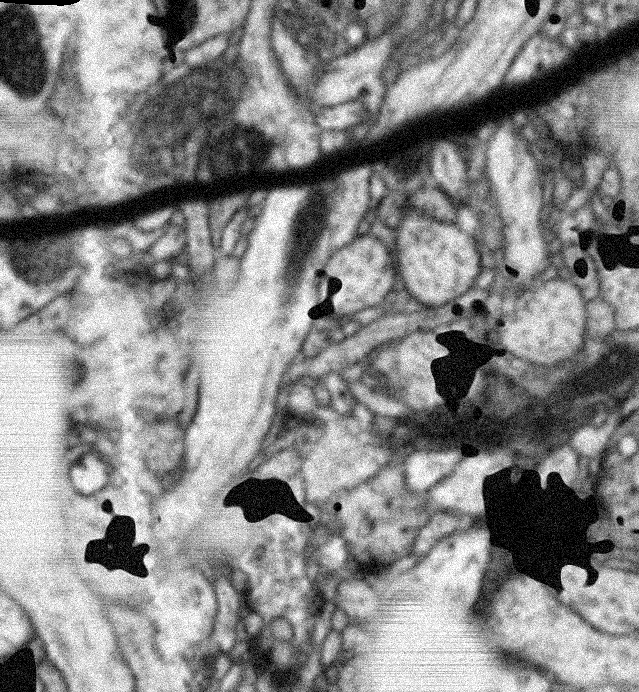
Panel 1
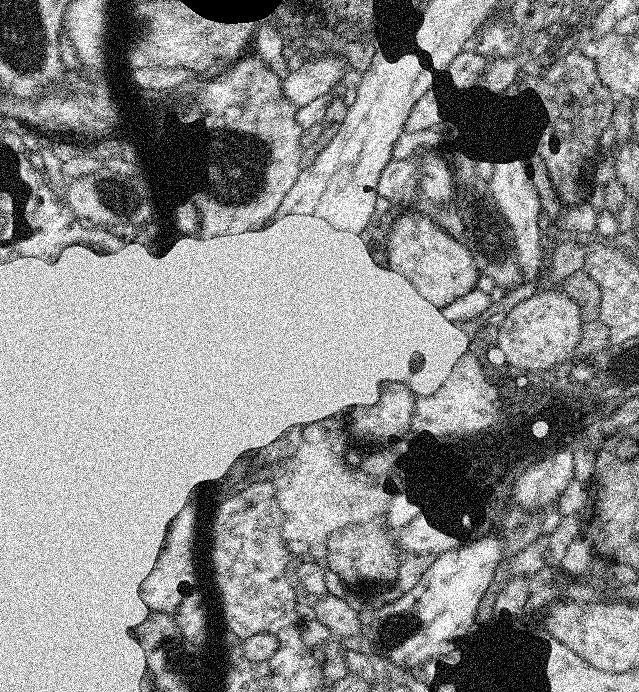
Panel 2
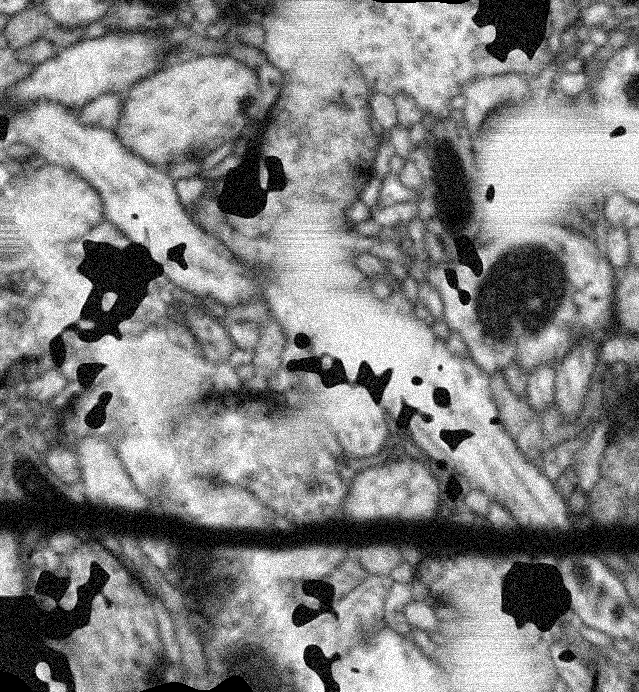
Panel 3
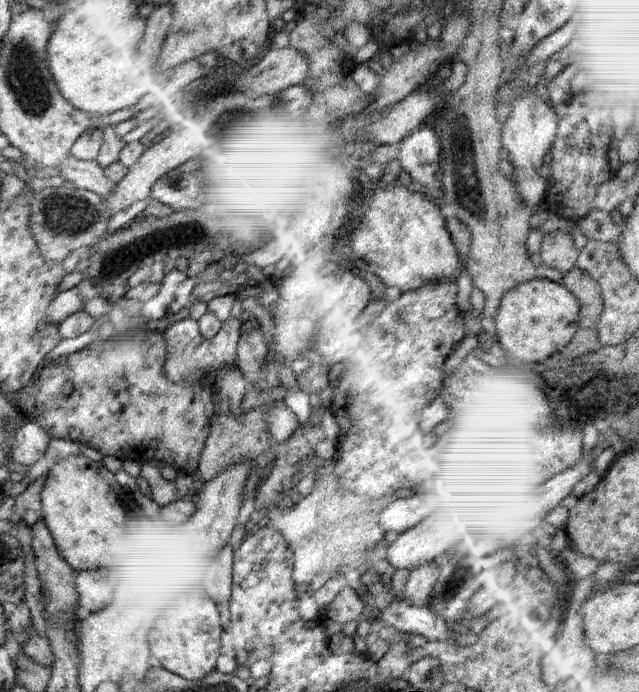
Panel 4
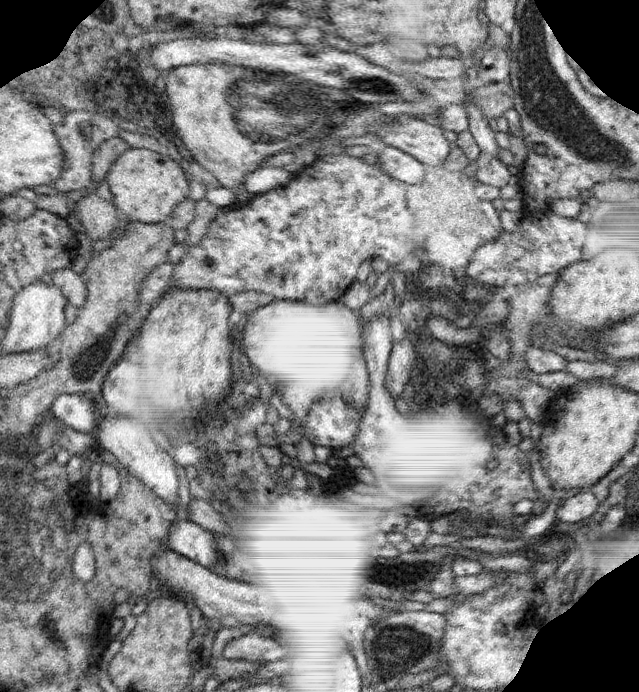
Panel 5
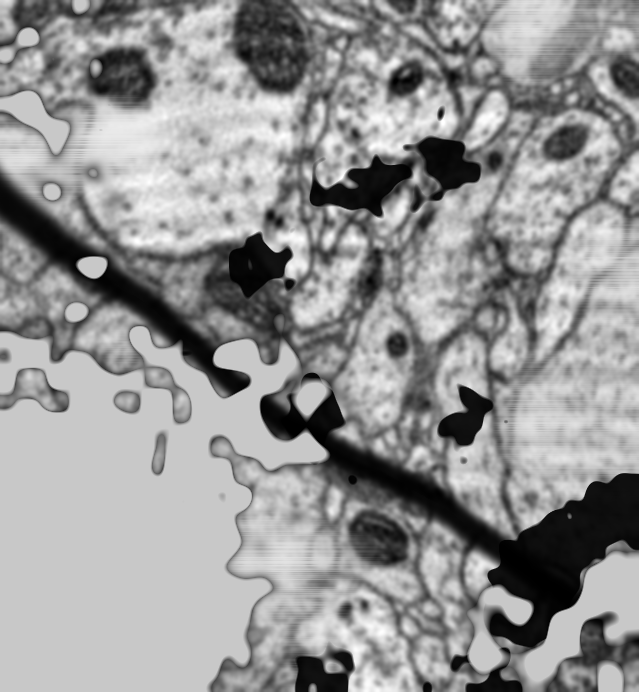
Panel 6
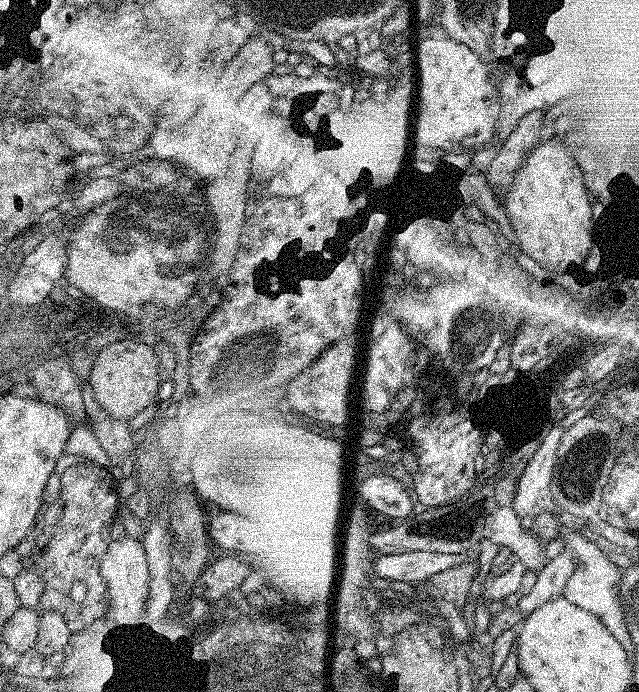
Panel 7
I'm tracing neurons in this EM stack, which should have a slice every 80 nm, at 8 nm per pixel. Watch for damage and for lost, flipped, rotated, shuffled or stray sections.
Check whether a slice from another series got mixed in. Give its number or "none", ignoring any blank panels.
6

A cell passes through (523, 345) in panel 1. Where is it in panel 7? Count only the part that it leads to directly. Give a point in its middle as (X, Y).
(124, 379)

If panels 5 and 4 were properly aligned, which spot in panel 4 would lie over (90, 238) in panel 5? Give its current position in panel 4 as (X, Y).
(542, 226)

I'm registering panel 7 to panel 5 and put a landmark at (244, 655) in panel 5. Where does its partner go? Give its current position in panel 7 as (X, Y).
(495, 610)

